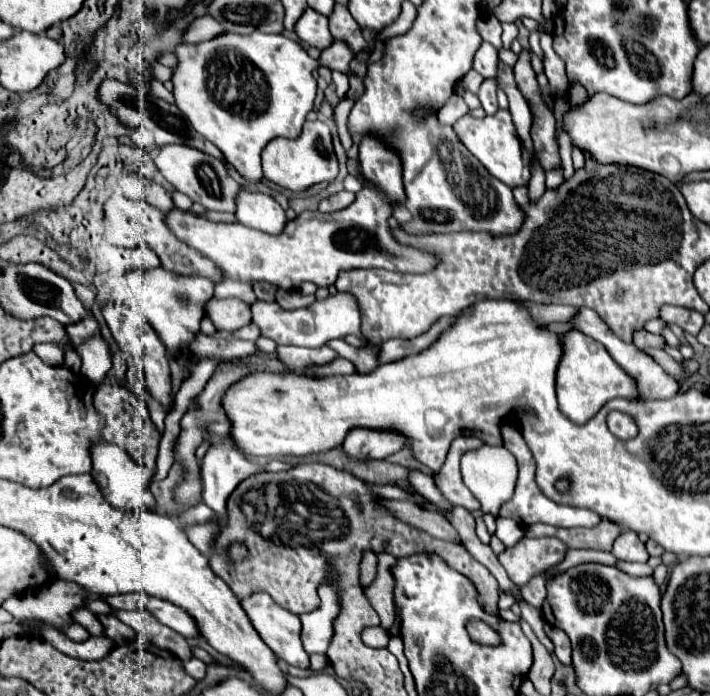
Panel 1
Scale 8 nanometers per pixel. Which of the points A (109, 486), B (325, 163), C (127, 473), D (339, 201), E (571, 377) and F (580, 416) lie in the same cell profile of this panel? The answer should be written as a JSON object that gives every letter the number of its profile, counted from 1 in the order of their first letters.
{"A":1,"B":2,"C":1,"D":3,"E":4,"F":4}

